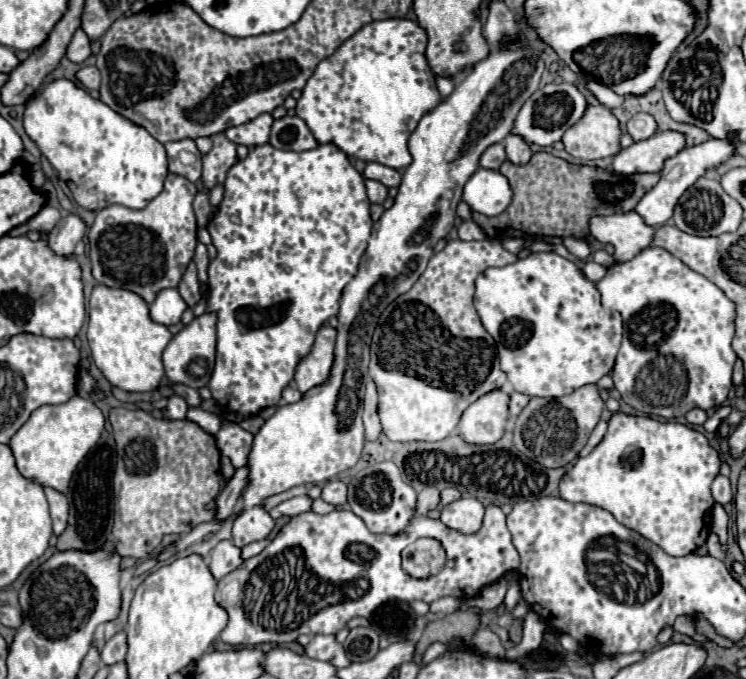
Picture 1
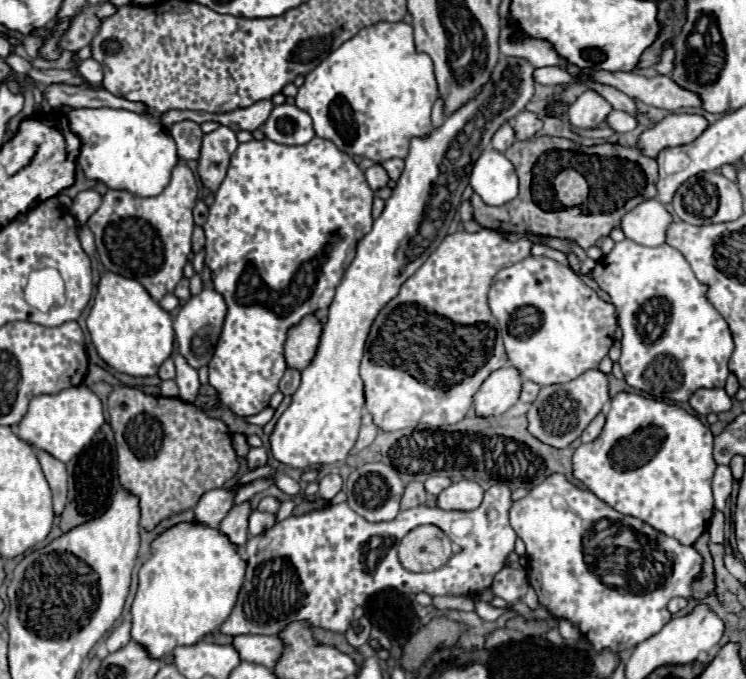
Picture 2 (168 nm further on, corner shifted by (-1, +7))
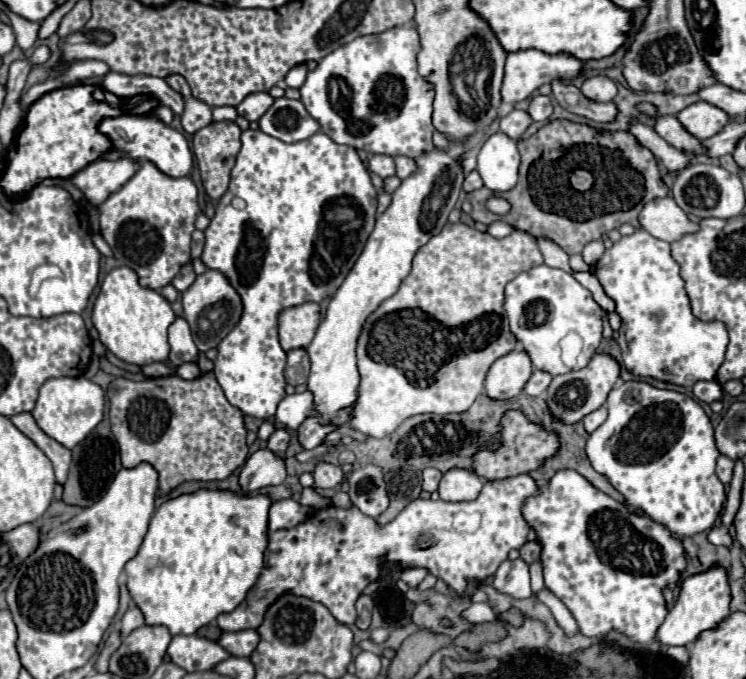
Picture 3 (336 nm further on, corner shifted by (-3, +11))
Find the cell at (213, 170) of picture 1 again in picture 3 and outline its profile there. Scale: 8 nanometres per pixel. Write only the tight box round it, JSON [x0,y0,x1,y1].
[193,122,241,200]

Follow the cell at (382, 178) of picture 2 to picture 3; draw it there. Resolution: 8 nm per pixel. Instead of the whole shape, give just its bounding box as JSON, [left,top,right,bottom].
[369,156,395,178]

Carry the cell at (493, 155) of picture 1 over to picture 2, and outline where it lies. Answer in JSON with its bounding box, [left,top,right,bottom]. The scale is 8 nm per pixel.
[493,122,517,152]

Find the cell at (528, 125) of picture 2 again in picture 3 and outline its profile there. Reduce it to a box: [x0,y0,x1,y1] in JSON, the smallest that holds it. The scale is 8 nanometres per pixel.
[527,96,553,122]

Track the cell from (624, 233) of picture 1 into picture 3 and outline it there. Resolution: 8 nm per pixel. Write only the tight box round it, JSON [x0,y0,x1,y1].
[639,196,697,242]

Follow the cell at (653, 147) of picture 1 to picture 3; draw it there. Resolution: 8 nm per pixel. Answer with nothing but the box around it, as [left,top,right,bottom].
[677,102,729,140]

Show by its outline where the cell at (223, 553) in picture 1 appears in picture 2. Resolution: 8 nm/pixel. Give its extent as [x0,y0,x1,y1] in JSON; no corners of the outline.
[219,502,251,548]

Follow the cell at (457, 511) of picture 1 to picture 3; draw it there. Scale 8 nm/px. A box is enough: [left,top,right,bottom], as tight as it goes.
[439,470,483,502]

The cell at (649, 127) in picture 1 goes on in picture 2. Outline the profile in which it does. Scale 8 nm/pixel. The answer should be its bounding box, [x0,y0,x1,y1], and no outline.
[605,110,637,132]

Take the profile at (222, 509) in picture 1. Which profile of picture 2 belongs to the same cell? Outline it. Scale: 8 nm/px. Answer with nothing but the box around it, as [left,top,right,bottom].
[247,446,269,470]

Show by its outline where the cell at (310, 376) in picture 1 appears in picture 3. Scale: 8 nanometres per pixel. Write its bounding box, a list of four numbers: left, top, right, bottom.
[279,302,321,352]

